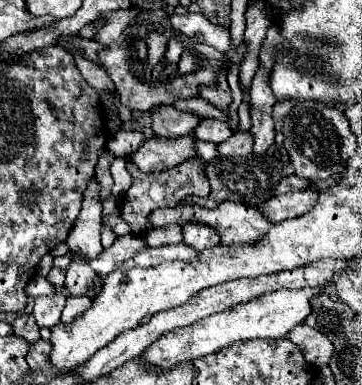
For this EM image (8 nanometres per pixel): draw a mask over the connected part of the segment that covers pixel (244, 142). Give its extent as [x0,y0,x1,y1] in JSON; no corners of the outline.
[218,131,254,157]

